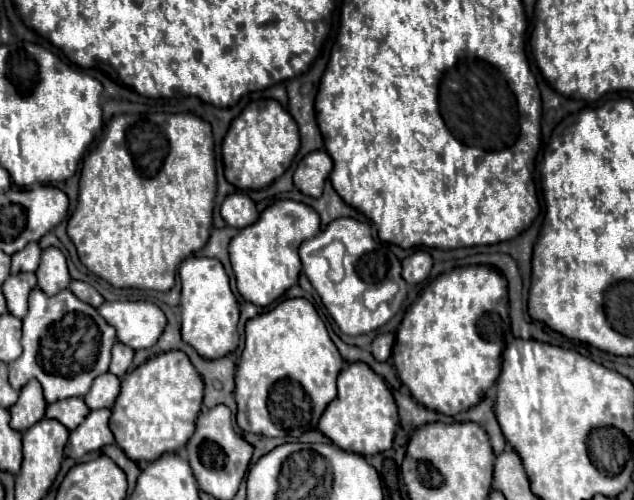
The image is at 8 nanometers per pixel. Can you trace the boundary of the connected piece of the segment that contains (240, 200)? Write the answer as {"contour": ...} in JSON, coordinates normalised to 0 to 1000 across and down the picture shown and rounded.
{"contour":[[[371,384],[352,400],[349,432],[361,452],[386,456],[405,440],[409,424],[402,416],[402,404],[386,384]]]}

